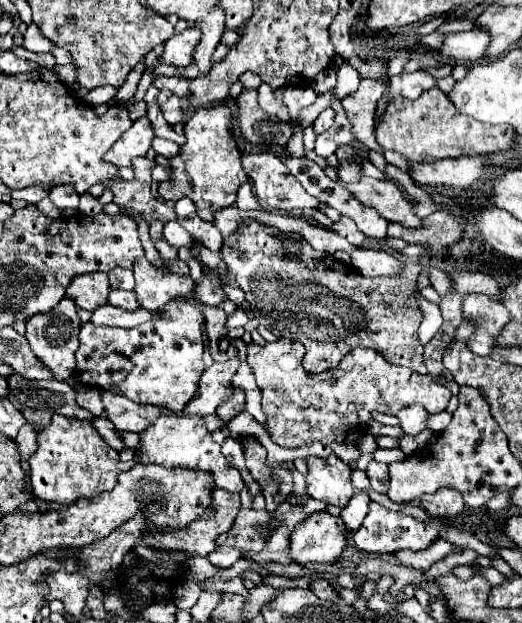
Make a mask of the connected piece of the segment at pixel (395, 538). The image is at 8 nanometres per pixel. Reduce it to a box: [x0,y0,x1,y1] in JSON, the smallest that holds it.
[353,501,449,553]

